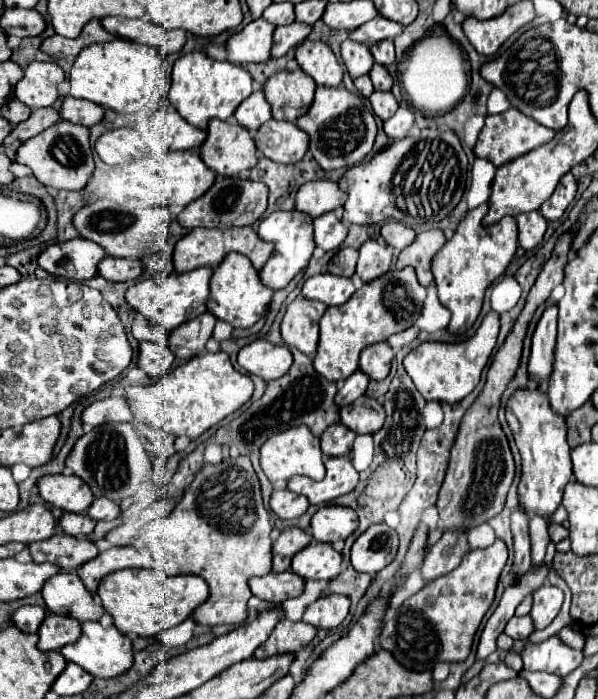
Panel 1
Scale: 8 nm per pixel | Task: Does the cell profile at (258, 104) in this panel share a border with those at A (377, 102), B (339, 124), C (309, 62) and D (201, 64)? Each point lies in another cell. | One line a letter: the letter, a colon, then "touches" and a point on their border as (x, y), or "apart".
A: apart
B: apart
C: apart
D: touches (243, 100)

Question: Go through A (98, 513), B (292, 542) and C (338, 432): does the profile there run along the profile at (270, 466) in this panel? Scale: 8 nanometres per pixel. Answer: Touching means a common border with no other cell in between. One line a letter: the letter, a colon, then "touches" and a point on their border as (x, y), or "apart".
A: apart
B: apart
C: touches (320, 447)

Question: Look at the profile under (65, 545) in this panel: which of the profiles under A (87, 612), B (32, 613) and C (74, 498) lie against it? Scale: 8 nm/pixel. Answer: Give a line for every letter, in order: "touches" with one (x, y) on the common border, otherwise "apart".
A: touches (68, 570)
B: apart
C: apart

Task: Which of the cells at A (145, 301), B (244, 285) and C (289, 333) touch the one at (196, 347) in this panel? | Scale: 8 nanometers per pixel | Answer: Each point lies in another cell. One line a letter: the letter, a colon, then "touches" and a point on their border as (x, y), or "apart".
A: touches (187, 320)
B: touches (213, 314)
C: apart

